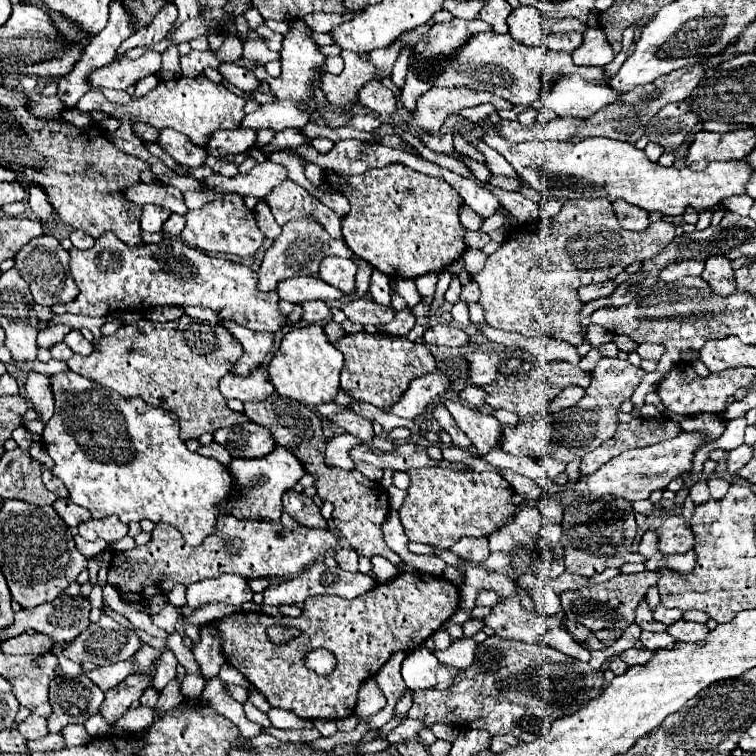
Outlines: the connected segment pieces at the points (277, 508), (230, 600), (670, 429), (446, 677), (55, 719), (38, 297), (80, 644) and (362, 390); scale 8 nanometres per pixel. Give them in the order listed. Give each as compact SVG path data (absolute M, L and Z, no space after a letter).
M276 447L274 453L268 453L266 457L260 457L260 459L232 459L232 463L228 465L228 471L234 473L236 481L240 481L240 489L246 489L246 501L236 501L236 505L228 505L228 513L242 519L272 519L272 521L278 521L282 515L282 493L294 487L298 479L306 475L304 463L286 447Z
M224 575L200 583L192 583L186 589L186 607L190 611L200 609L206 603L226 603L226 605L244 605L252 601L250 587L244 577Z
M632 419L628 423L620 423L616 429L616 435L608 441L604 441L594 451L586 453L580 463L580 475L588 475L598 471L606 461L620 455L622 451L636 449L636 447L648 447L666 439L672 439L680 433L680 423L666 419Z
M424 645L410 651L402 663L402 679L410 689L448 689L456 675L456 667L440 663Z
M66 675L56 677L56 681L52 681L52 685L50 685L52 715L48 717L48 731L50 733L60 733L70 723L84 723L90 715L98 713L102 701L104 701L104 693L86 675L80 675L80 677L66 677Z
M40 235L40 237L28 241L16 253L14 267L20 271L20 277L30 285L34 303L38 303L38 305L52 307L56 303L68 303L78 295L78 287L70 275L70 269L68 269L68 251L58 243L56 237Z
M102 615L98 623L90 623L84 633L64 645L62 655L78 665L94 663L102 667L126 661L140 649L140 645L140 637L134 631L126 629L112 617Z
M354 333L344 335L336 341L336 349L344 355L342 369L342 389L352 391L352 399L360 399L376 405L378 409L388 409L400 395L408 389L410 381L422 377L434 369L434 355L424 343L412 343L406 337L386 335L386 333Z

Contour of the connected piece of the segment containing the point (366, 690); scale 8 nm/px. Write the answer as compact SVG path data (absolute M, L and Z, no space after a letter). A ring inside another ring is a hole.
M366 679L362 685L360 685L360 691L358 691L358 703L356 703L356 709L354 713L358 717L368 717L372 713L378 713L380 707L386 705L386 699L382 695L382 689L378 687L376 679Z

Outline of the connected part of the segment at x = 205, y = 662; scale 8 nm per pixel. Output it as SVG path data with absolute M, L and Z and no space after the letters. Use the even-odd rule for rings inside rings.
M204 623L198 627L200 631L200 639L196 641L192 653L202 669L202 677L204 679L212 679L218 675L218 669L222 667L222 663L226 661L222 655L222 637L218 633L218 629L212 623Z

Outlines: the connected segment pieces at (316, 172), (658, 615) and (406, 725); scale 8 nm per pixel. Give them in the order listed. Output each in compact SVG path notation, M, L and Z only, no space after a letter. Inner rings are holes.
M304 163L304 175L312 185L322 185L322 167L314 163Z
M658 605L658 607L654 609L654 619L660 621L660 623L664 623L664 625L672 625L672 623L676 623L680 617L682 617L682 611L678 611L678 609L664 609L662 605Z
M406 717L392 733L388 733L388 741L390 743L400 743L400 741L406 741L406 739L414 739L426 725L420 721L420 719L410 719Z

